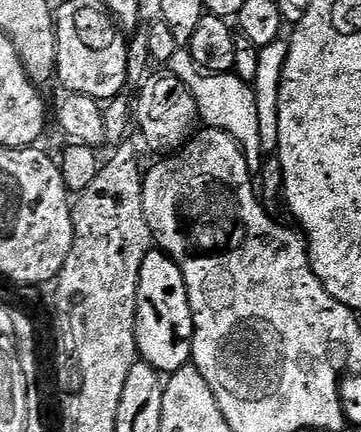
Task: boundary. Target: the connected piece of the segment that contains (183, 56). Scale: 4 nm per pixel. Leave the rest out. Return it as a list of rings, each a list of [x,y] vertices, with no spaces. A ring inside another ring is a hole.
[[[180,47],[180,50],[173,55],[170,73],[192,92],[201,122],[209,128],[221,130],[234,138],[236,144],[244,151],[244,161],[247,163],[249,172],[254,175],[259,173],[262,164],[262,150],[259,143],[258,113],[255,109],[253,90],[247,84],[244,86],[231,72],[206,73],[199,69],[192,62],[192,56],[188,53],[187,48],[184,47]]]

